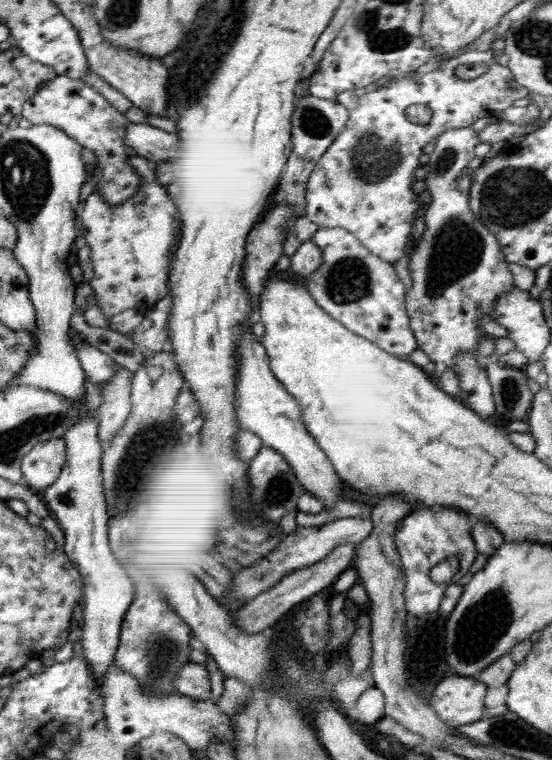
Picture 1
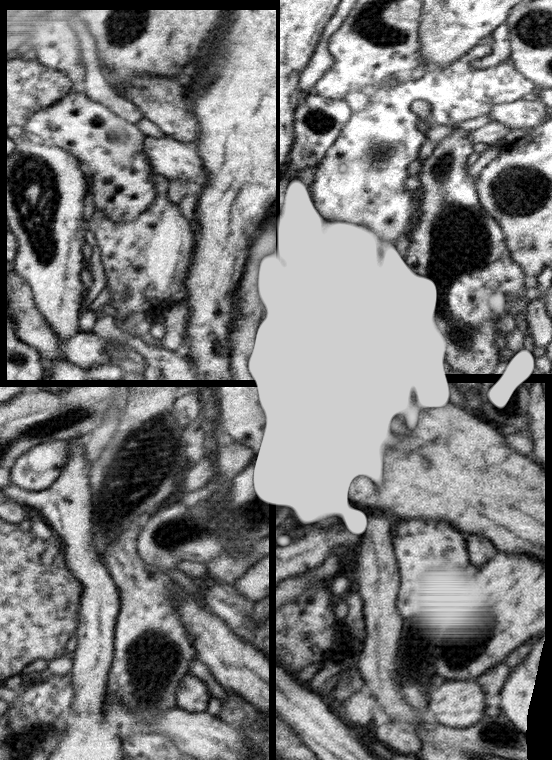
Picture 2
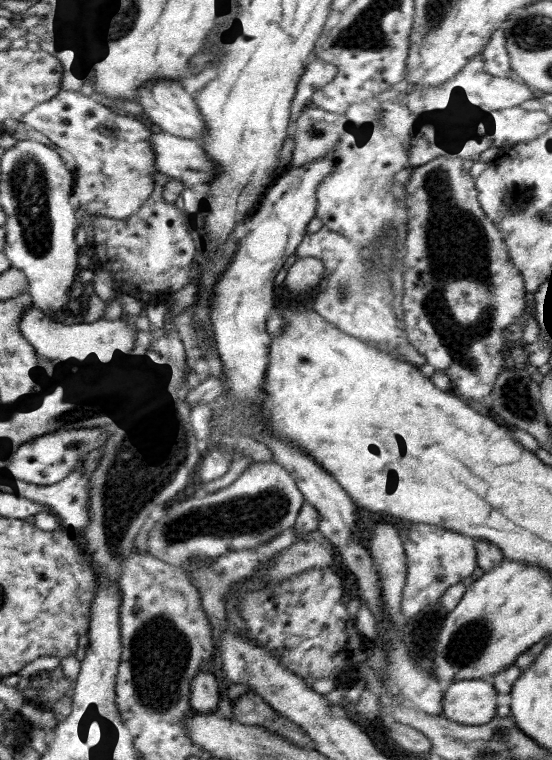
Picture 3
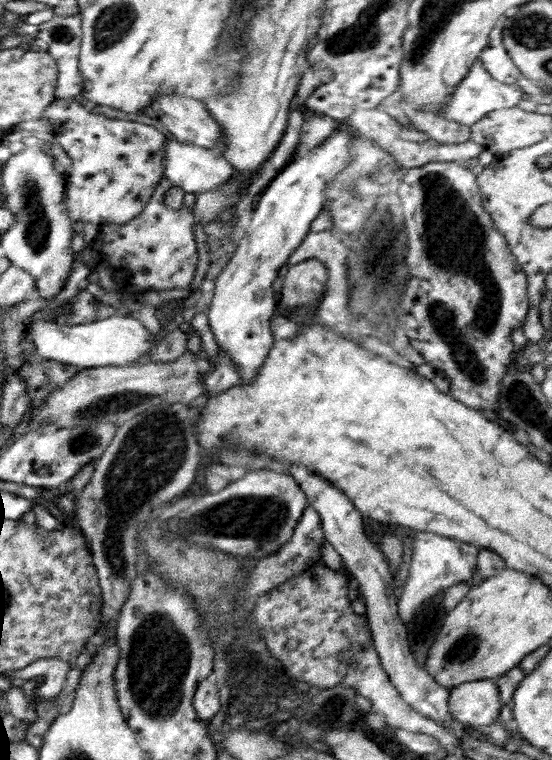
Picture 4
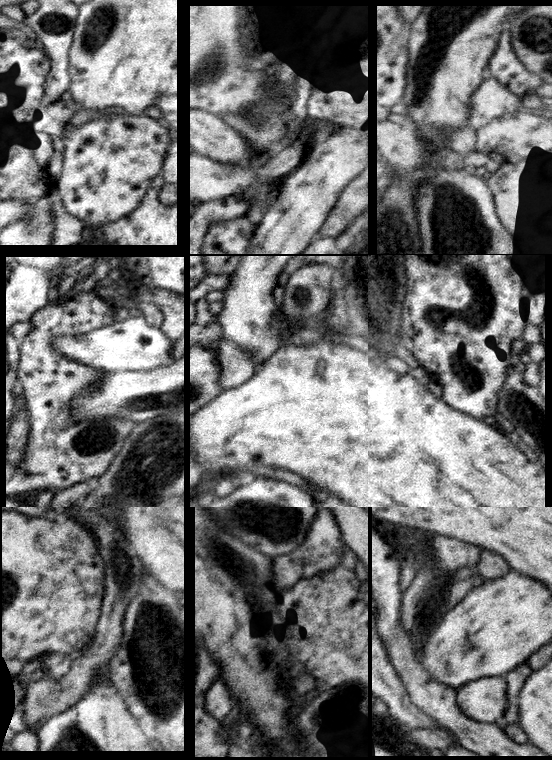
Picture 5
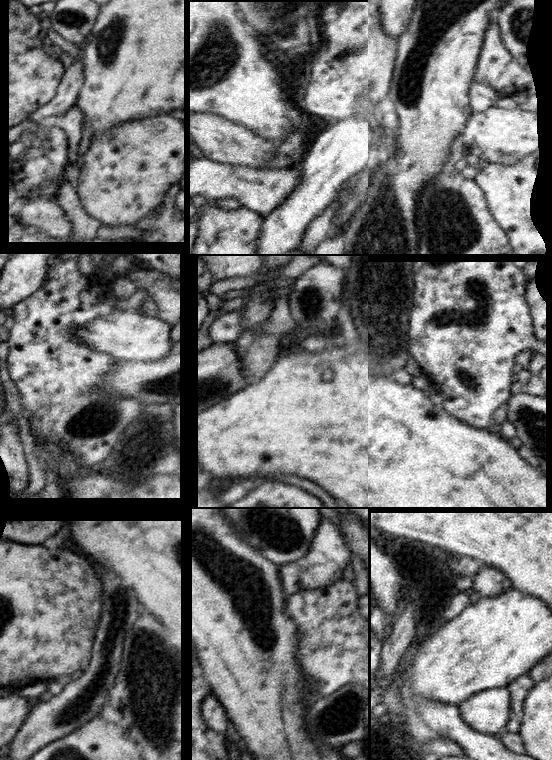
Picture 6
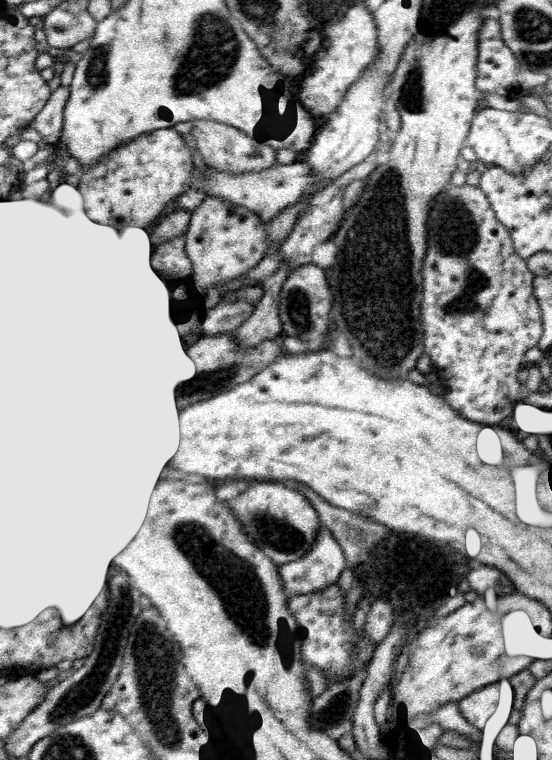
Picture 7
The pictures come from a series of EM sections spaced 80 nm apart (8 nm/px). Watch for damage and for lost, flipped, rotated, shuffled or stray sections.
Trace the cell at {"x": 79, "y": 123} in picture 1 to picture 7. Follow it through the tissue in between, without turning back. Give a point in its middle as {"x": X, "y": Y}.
{"x": 125, "y": 192}

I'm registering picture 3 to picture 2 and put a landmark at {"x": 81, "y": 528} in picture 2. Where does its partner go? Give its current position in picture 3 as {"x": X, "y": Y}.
{"x": 88, "y": 521}

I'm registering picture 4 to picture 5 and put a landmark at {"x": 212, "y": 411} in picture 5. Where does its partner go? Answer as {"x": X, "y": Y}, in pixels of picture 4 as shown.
{"x": 207, "y": 409}

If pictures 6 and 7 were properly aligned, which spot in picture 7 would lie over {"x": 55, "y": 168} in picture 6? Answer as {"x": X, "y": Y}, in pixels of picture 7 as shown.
{"x": 46, "y": 179}

